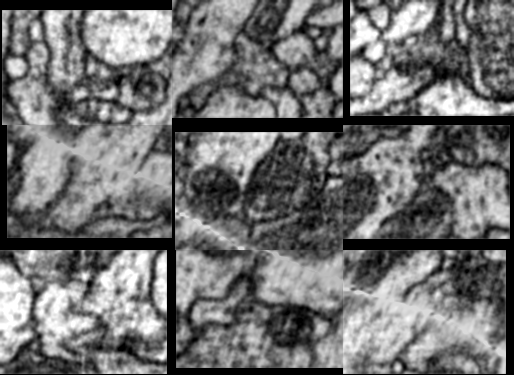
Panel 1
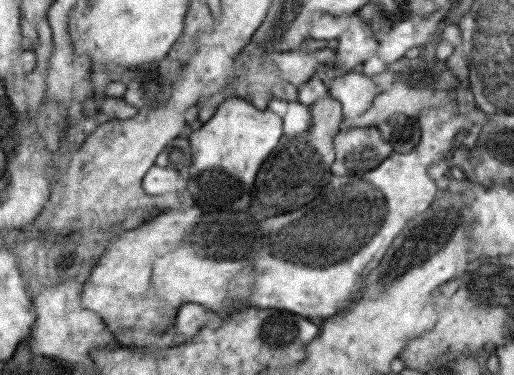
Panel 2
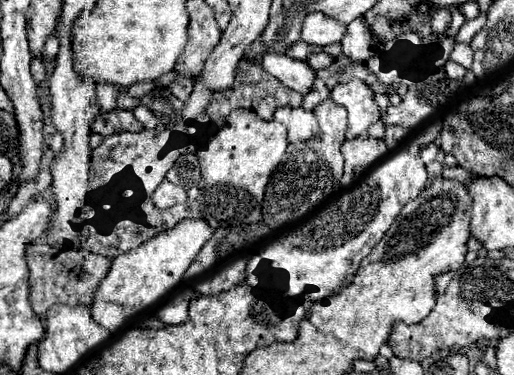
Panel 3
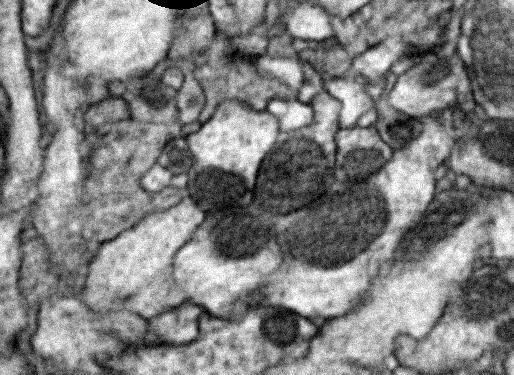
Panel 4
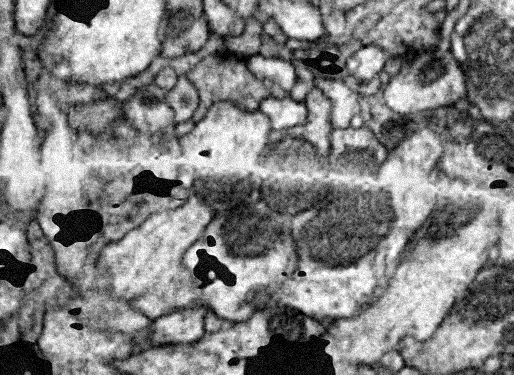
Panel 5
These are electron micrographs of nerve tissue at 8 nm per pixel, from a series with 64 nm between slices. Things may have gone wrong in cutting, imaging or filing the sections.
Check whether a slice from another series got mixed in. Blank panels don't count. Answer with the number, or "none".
none

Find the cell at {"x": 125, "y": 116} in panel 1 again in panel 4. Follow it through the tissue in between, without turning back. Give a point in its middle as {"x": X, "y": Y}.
{"x": 113, "y": 109}

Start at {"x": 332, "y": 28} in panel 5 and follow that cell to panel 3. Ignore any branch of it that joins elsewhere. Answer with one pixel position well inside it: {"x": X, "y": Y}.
{"x": 359, "y": 44}

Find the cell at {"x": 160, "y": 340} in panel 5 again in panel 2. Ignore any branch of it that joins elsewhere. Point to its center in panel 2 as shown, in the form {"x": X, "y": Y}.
{"x": 190, "y": 319}

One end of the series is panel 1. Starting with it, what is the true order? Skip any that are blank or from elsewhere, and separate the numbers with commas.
1, 2, 3, 4, 5

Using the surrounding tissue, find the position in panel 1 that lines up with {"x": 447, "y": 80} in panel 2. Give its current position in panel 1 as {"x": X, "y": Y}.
{"x": 446, "y": 66}

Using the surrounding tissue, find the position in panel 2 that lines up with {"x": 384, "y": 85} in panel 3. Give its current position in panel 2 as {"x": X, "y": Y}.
{"x": 378, "y": 76}

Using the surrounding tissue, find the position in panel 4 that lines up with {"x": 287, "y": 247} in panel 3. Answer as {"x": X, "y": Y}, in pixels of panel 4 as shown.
{"x": 297, "y": 264}

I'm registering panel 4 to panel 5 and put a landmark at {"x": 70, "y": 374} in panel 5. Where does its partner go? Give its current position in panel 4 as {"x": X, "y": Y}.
{"x": 64, "y": 373}

